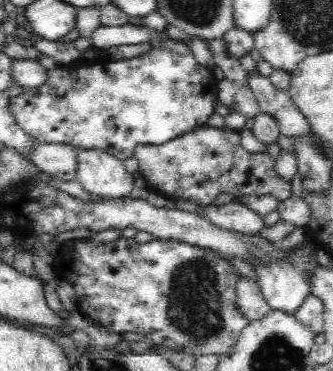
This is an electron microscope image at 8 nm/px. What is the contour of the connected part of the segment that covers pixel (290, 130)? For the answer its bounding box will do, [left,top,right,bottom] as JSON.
[246,69,314,139]

